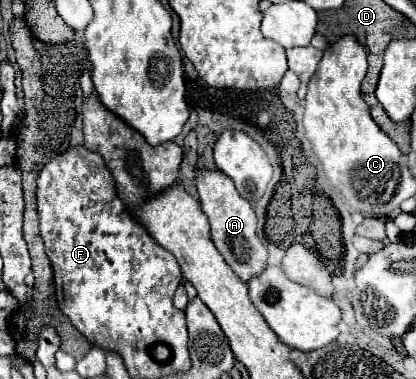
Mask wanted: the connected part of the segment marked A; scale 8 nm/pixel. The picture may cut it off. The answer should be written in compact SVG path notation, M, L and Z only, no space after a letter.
M220 170L198 172L198 194L200 194L202 212L208 216L212 228L212 240L216 248L224 256L226 264L240 276L240 280L248 284L250 278L264 272L268 260L268 248L256 234L256 214L252 204L236 192L234 184Z

